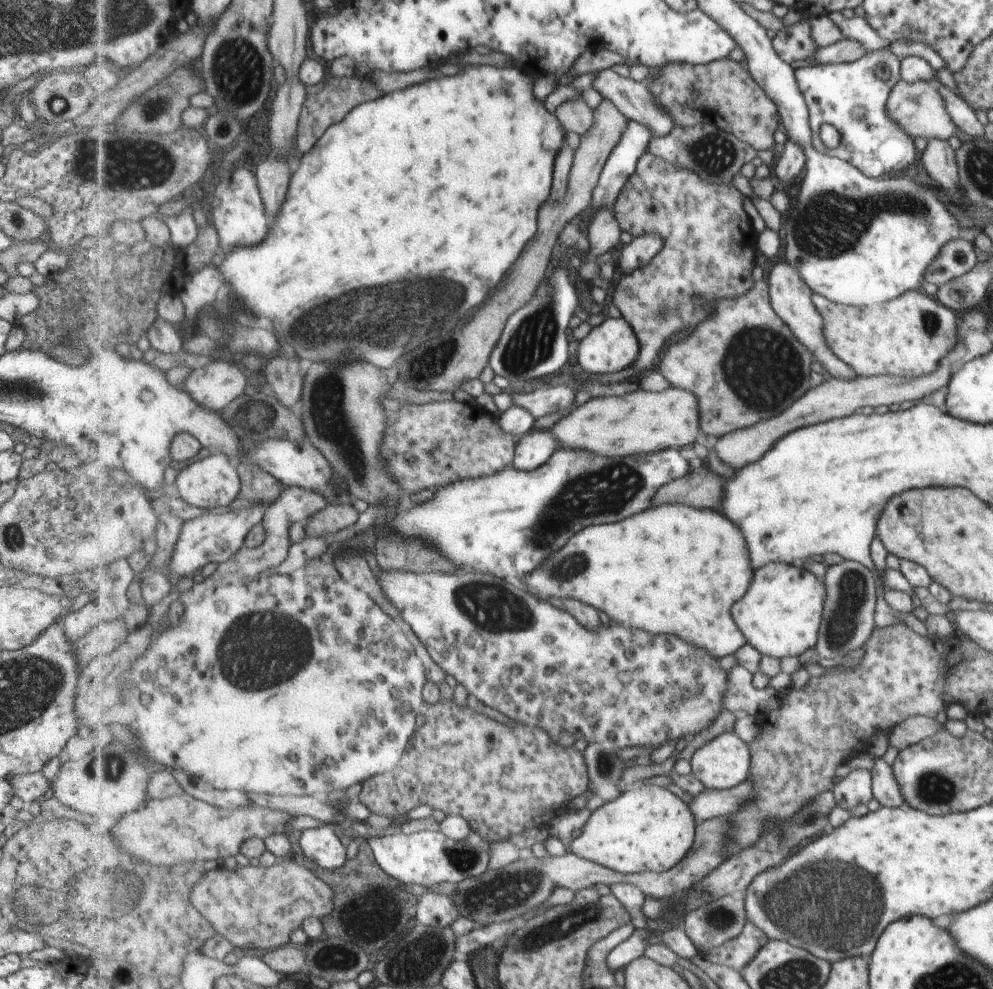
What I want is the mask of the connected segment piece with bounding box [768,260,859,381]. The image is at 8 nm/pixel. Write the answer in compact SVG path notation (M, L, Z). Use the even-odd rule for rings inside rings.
M781 260L771 266L768 275L769 299L773 309L794 334L795 338L812 352L812 360L822 364L822 367L832 378L850 381L859 376L844 362L841 362L827 347L822 337L822 320L815 307L811 304L812 290L805 284L798 270L787 261Z

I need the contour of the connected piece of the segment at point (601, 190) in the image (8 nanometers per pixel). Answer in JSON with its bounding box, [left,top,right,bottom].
[591,121,652,213]

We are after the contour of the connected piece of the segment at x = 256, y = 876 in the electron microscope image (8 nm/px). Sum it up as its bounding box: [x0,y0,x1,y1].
[189,859,334,953]

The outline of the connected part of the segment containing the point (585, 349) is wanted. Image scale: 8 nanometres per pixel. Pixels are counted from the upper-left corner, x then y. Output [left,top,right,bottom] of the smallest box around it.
[576,317,642,375]

